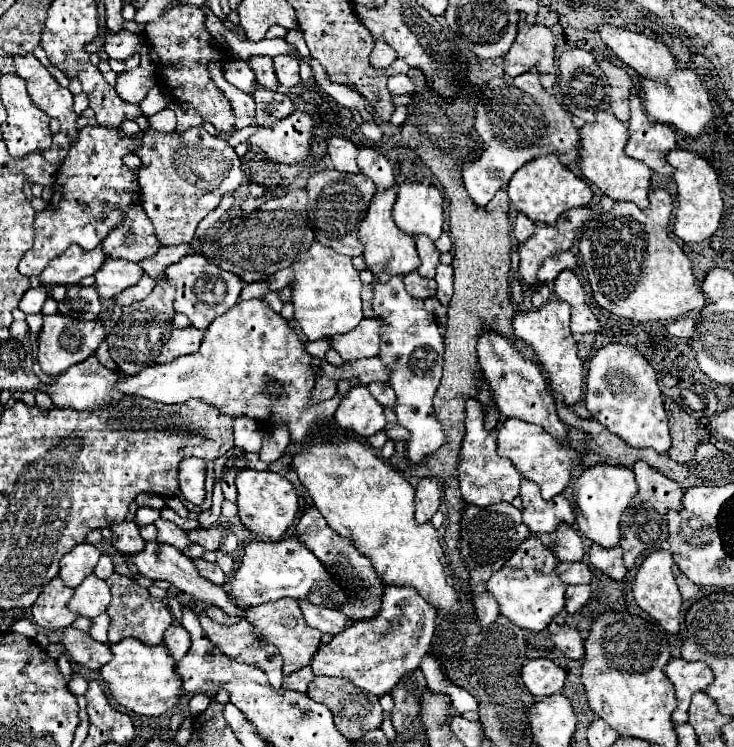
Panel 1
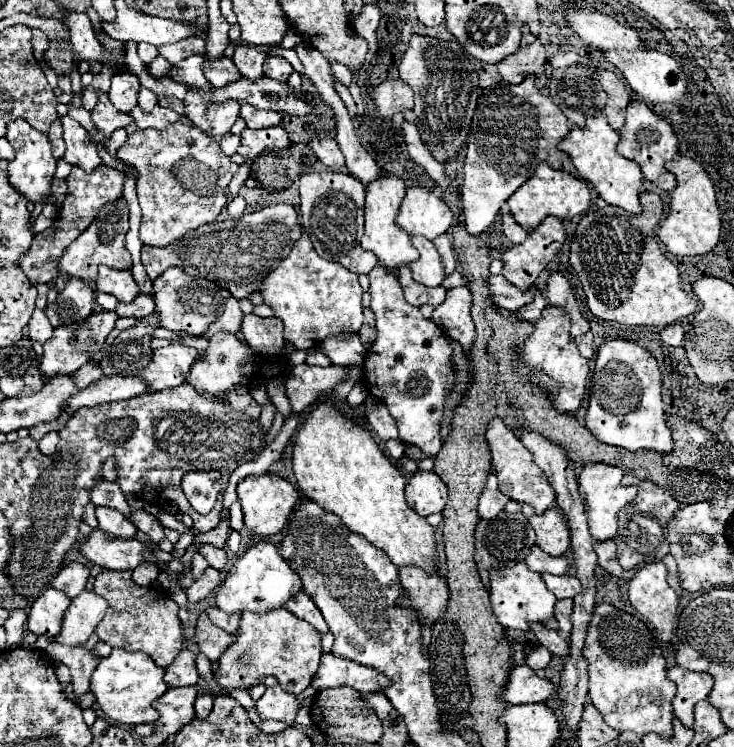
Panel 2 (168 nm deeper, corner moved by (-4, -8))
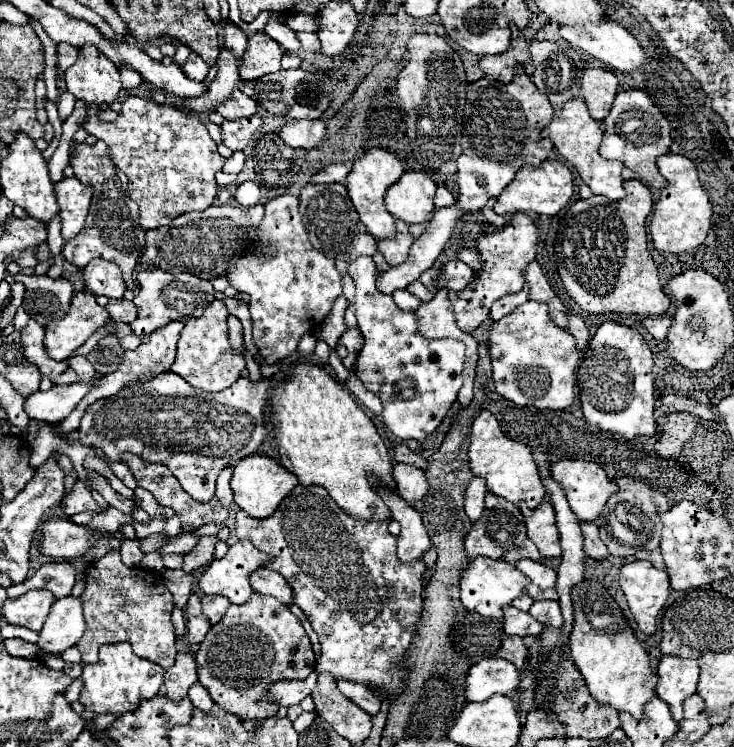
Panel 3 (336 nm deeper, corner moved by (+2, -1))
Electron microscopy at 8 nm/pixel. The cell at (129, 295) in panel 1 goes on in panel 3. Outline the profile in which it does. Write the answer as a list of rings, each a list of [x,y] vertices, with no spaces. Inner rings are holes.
[[[109,299],[105,309],[113,321],[121,321],[121,323],[131,323],[137,315],[137,307],[133,305],[133,301],[127,299]]]

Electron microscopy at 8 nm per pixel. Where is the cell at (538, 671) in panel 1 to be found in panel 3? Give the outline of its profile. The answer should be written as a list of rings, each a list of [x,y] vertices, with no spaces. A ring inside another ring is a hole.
[[[483,659],[469,667],[465,677],[465,701],[483,701],[491,695],[509,695],[519,687],[519,673],[503,659]]]

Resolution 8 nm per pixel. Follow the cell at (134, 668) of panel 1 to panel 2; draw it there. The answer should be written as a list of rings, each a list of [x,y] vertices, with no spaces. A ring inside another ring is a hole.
[[[111,650],[107,658],[99,662],[91,676],[91,692],[95,694],[101,710],[107,718],[119,724],[151,724],[159,720],[159,712],[153,710],[153,702],[167,692],[167,684],[163,680],[165,670],[159,668],[145,652],[127,652],[127,650]]]

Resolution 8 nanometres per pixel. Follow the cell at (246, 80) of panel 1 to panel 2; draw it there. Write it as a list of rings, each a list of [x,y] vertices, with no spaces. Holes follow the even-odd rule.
[[[221,58],[219,62],[205,62],[203,72],[205,72],[205,78],[215,88],[223,88],[223,86],[237,82],[241,78],[241,74],[239,74],[239,70],[231,58]]]

